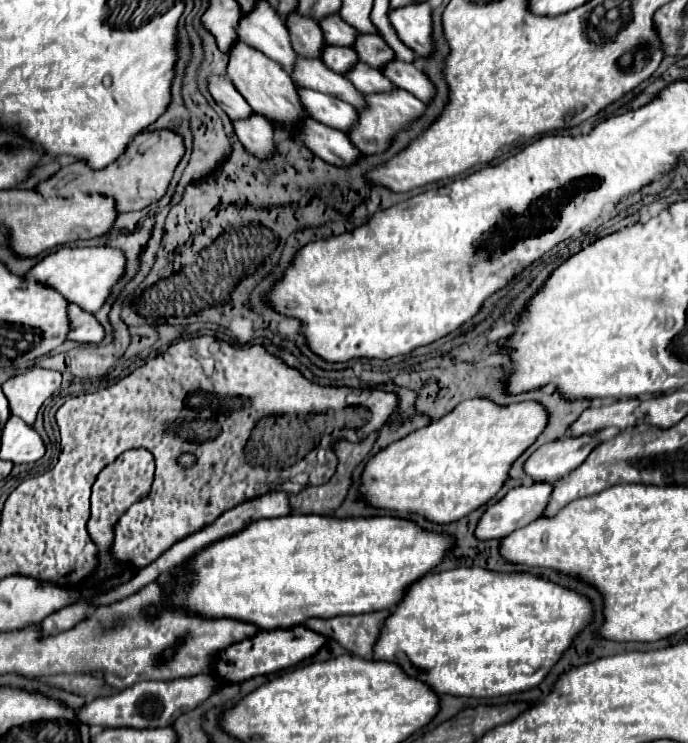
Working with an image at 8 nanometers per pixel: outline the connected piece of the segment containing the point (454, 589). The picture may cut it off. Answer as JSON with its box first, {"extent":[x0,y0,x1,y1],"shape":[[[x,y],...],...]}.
{"extent":[371,567,591,699],"shape":[[[463,567],[425,575],[413,583],[383,621],[371,659],[401,665],[407,675],[423,681],[437,695],[475,699],[515,695],[537,687],[589,621],[591,603],[587,597],[567,591],[547,579],[529,573],[501,575],[481,567]]]}

